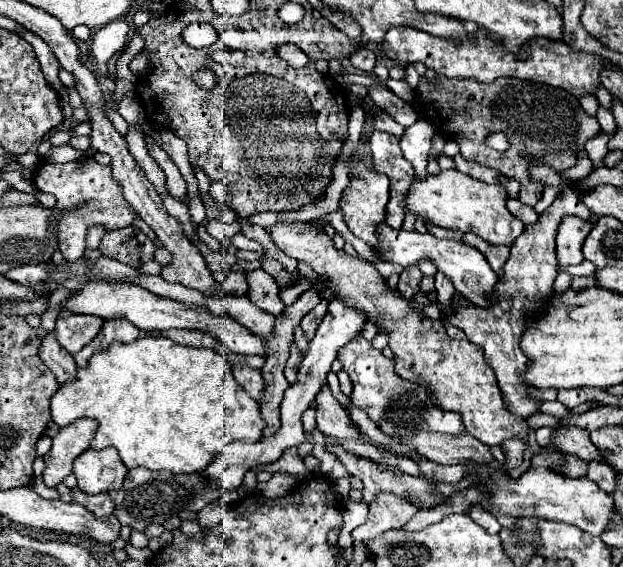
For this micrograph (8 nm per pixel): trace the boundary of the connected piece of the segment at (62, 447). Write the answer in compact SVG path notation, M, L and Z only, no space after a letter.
M80 418L70 426L60 428L60 432L52 438L50 452L42 458L46 468L42 472L42 480L48 488L58 486L70 472L72 460L78 458L96 434L96 422L90 418Z

